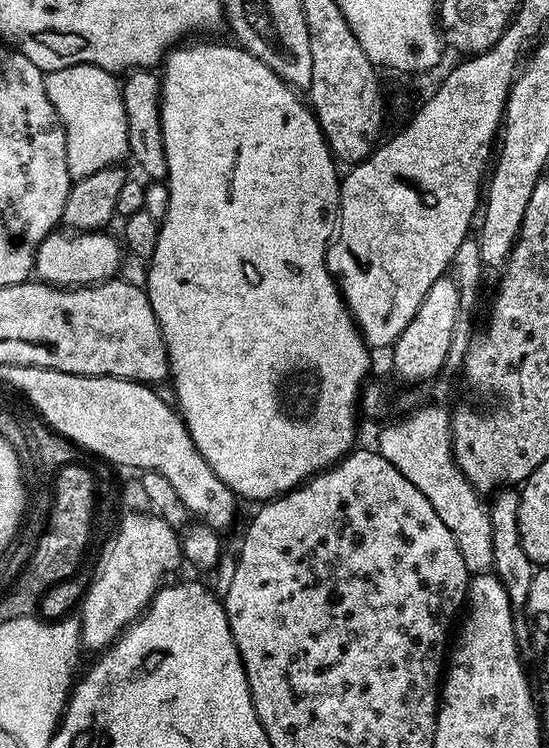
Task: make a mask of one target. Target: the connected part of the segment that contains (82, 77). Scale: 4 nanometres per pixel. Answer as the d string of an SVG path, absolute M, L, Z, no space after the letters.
M75 64L62 70L47 73L44 78L46 94L66 130L66 162L73 181L98 174L98 170L111 168L128 156L128 131L126 130L126 110L122 102L121 81L113 73L93 64Z

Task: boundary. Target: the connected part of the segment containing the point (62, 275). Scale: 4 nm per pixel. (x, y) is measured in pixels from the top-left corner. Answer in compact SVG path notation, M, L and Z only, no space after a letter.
M53 230L36 252L35 279L58 288L83 288L85 284L100 284L103 280L113 279L122 263L122 244L117 237L115 240L108 234L104 230L75 234Z

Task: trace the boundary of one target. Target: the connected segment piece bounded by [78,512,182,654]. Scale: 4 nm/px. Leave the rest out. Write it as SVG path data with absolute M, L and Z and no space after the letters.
M128 512L119 521L118 527L103 542L104 549L100 552L100 561L96 564L96 576L91 577L88 593L78 608L80 622L80 643L92 654L99 654L113 644L121 632L134 620L140 618L140 613L152 603L156 593L165 583L164 575L175 570L182 564L181 537L177 529L172 528L157 514L148 512Z

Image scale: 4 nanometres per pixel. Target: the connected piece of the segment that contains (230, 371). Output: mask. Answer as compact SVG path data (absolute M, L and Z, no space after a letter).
M188 42L183 46L173 48L162 61L164 72L162 71L160 76L160 121L162 122L162 142L166 150L166 166L168 167L166 183L170 190L170 210L166 210L166 218L160 221L158 246L154 246L154 254L148 264L146 291L150 298L150 306L158 318L158 326L162 330L164 345L168 347L170 386L176 391L178 411L184 418L184 425L188 427L188 433L194 442L194 446L200 451L202 458L206 458L206 462L210 462L210 470L214 470L214 474L218 474L218 478L226 486L230 486L230 490L235 492L237 497L244 499L245 496L248 500L256 500L255 502L267 502L276 499L277 496L284 495L292 488L297 488L305 480L310 480L313 476L319 476L320 473L337 464L349 452L353 451L355 444L352 443L356 440L356 416L358 417L360 393L369 379L369 377L367 378L368 367L371 366L372 360L368 357L370 349L364 343L364 338L360 335L356 321L353 320L352 313L348 311L348 305L344 303L344 297L340 295L340 289L336 287L332 273L328 271L328 249L333 243L334 233L338 228L341 177L338 172L336 176L338 164L332 155L332 151L328 149L328 143L324 141L320 123L316 121L316 113L305 101L304 104L300 101L301 93L297 89L282 78L278 78L278 74L274 74L274 70L270 70L270 66L258 62L258 58L254 58L254 54L250 54L245 48L239 47L232 42L229 42L229 44L192 43Z

